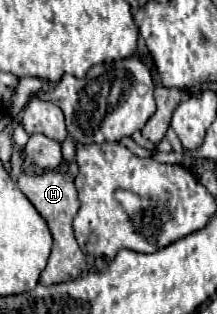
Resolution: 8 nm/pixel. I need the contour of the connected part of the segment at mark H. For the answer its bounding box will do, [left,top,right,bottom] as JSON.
[18,171,88,285]

